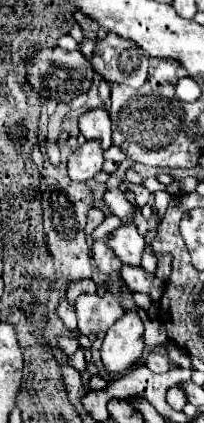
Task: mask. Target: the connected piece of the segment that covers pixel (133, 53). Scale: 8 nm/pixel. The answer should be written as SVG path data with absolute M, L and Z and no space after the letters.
M115 34L97 42L91 64L109 84L127 84L131 88L141 88L149 74L149 56L135 42L115 38Z

